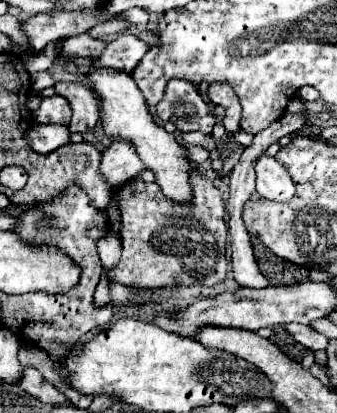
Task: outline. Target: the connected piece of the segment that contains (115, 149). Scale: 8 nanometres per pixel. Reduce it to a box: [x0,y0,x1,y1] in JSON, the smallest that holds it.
[101,141,145,189]

